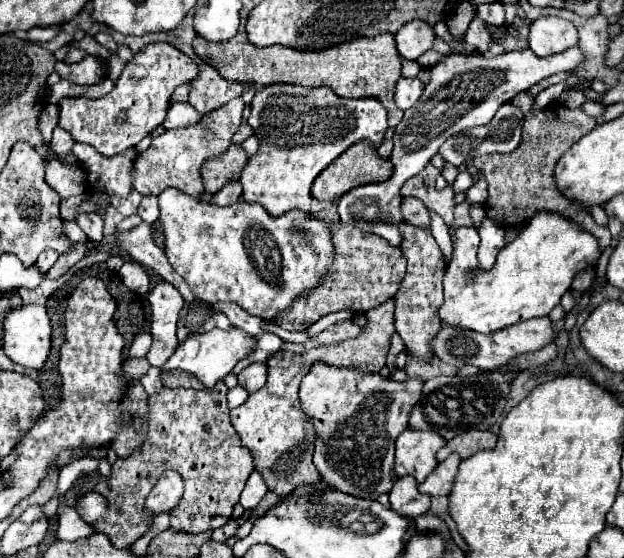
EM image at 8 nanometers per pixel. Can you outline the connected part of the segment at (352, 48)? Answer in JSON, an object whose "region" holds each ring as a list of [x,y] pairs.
{"region":[[[244,25],[238,29],[238,35],[226,43],[212,45],[202,37],[196,37],[194,53],[208,65],[212,65],[224,79],[250,83],[256,87],[268,87],[274,83],[290,83],[290,85],[304,85],[304,87],[330,87],[338,97],[360,99],[360,97],[374,97],[382,101],[388,109],[388,123],[396,127],[402,119],[402,111],[392,103],[394,87],[400,79],[400,55],[396,53],[396,41],[392,35],[376,35],[372,39],[360,37],[350,43],[336,45],[332,49],[316,51],[316,53],[300,53],[298,49],[284,49],[284,45],[272,45],[264,49],[256,49],[248,45],[244,37]]]}

